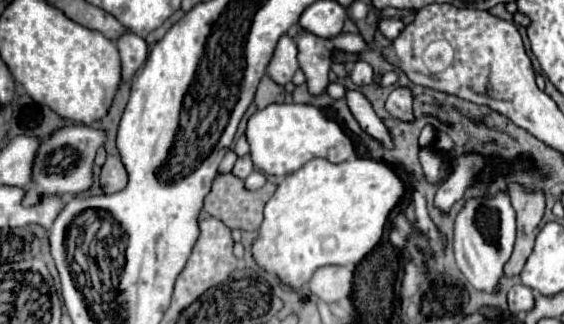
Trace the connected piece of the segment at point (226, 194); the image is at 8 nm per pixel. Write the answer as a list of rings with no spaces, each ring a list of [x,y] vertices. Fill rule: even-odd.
[[[233,174],[217,176],[205,198],[205,210],[229,228],[257,230],[263,218],[263,206],[273,196],[275,184],[267,182],[255,192],[247,192]]]

